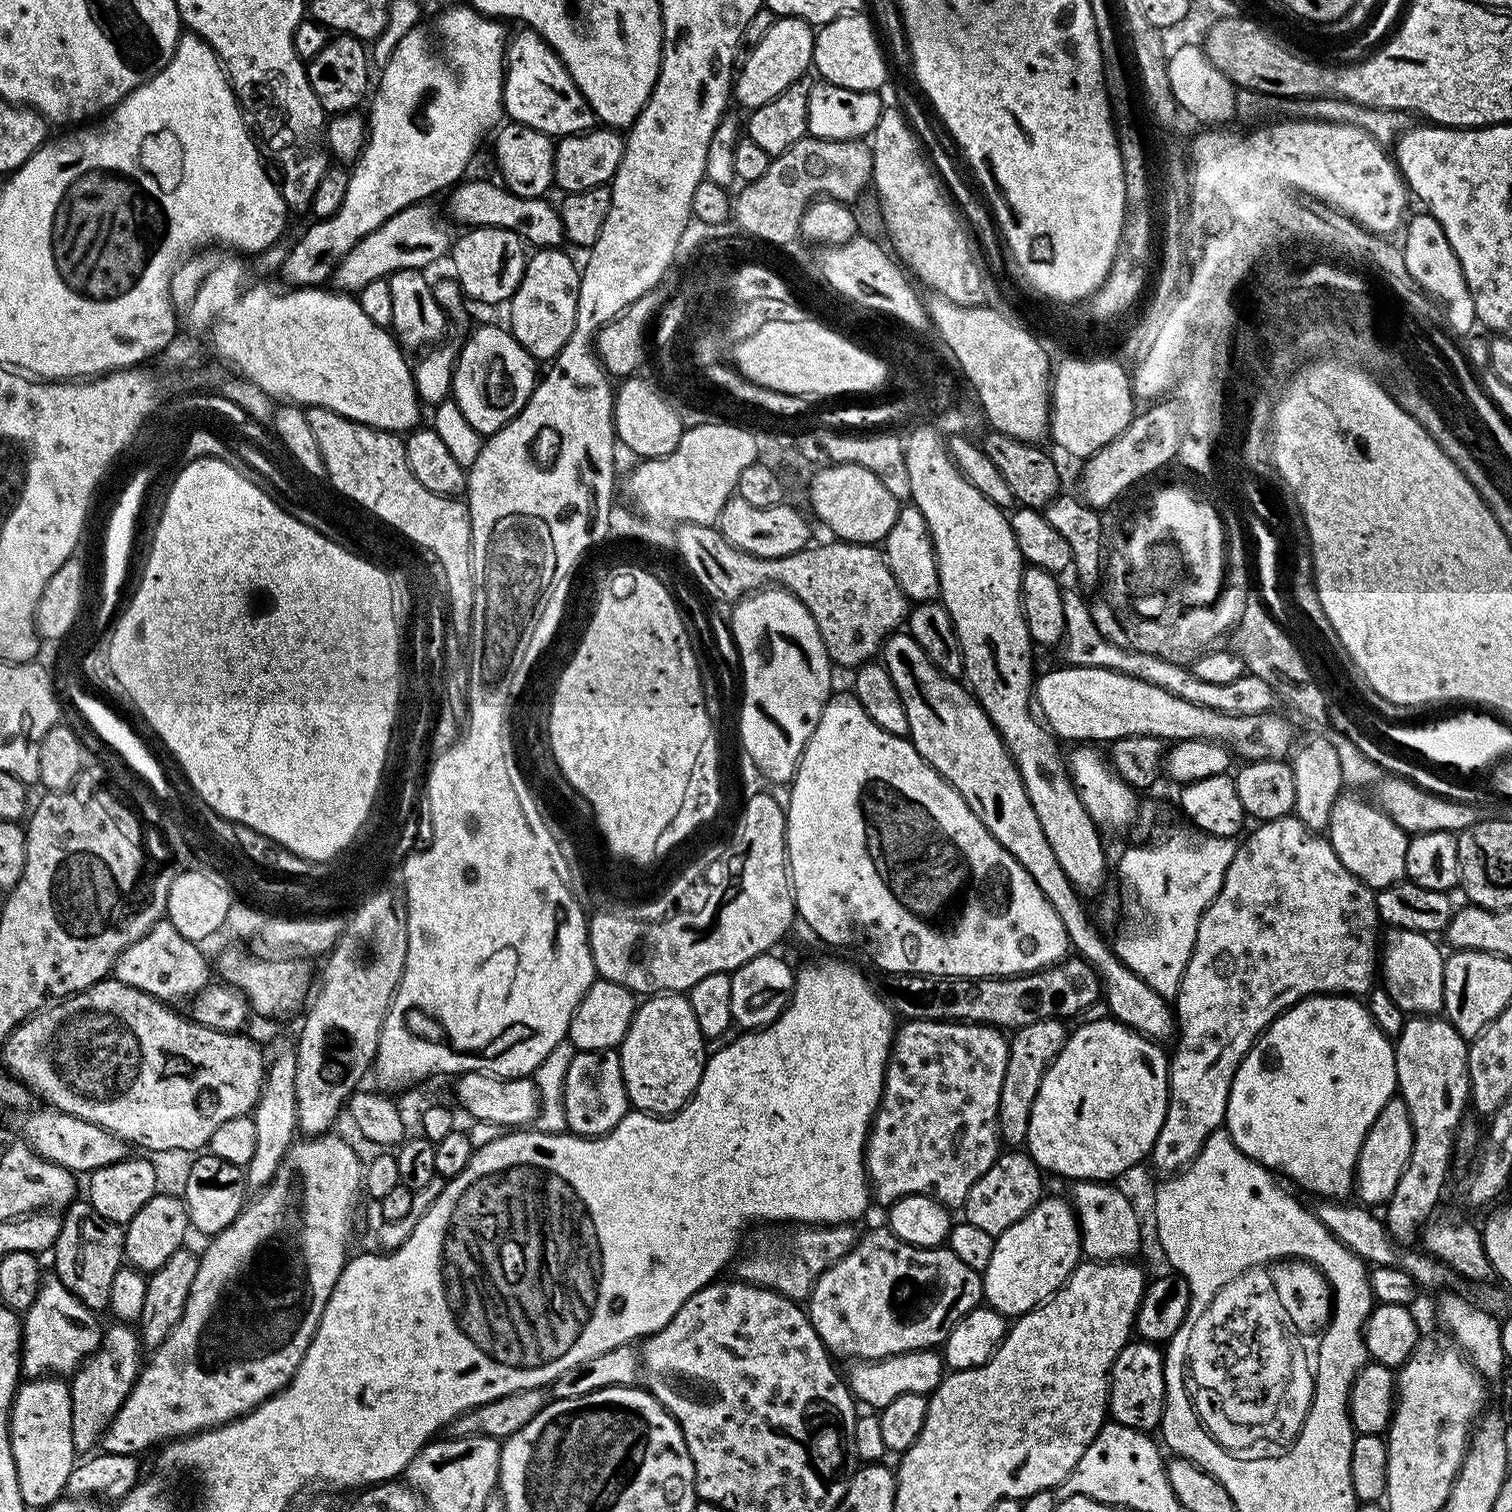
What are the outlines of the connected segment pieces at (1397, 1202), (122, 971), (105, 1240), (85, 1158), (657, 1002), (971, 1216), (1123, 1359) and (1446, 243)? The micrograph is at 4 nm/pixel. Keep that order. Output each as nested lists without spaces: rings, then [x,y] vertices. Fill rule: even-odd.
[[[1413,1015],[1405,1019],[1404,1029],[1395,1037],[1396,1050],[1396,1087],[1399,1099],[1406,1102],[1410,1110],[1410,1120],[1414,1130],[1414,1146],[1410,1150],[1410,1162],[1406,1162],[1406,1170],[1402,1170],[1402,1178],[1398,1178],[1398,1186],[1394,1186],[1394,1194],[1388,1199],[1386,1211],[1382,1219],[1393,1240],[1400,1246],[1412,1246],[1417,1243],[1422,1229],[1428,1223],[1444,1187],[1448,1184],[1448,1171],[1452,1168],[1452,1151],[1458,1148],[1458,1133],[1465,1119],[1464,1111],[1470,1108],[1470,1081],[1468,1078],[1468,1046],[1469,1041],[1446,1018],[1439,1015]]]
[[[157,919],[142,938],[131,941],[128,947],[116,957],[113,977],[126,986],[142,990],[155,996],[161,1002],[184,1000],[195,997],[210,983],[208,964],[200,953],[199,943],[182,938],[178,930],[167,919]]]
[[[76,1200],[65,1209],[61,1219],[59,1238],[52,1246],[52,1251],[54,1251],[56,1264],[55,1275],[64,1282],[64,1285],[73,1290],[86,1288],[89,1286],[92,1276],[91,1307],[96,1310],[100,1310],[100,1307],[104,1308],[109,1303],[112,1274],[119,1270],[124,1262],[124,1228],[119,1224],[110,1224],[108,1220],[102,1219],[86,1200],[81,1200],[81,1202]],[[80,1226],[98,1226],[99,1234],[93,1240],[84,1241]],[[91,1262],[92,1274],[88,1271]]]
[[[51,1106],[41,1107],[41,1112],[29,1111],[24,1117],[23,1139],[44,1160],[54,1162],[68,1169],[73,1174],[91,1174],[102,1166],[110,1166],[119,1160],[127,1160],[130,1156],[130,1145],[127,1140],[115,1136],[110,1130],[98,1126],[94,1122],[86,1122],[77,1116],[65,1112],[57,1112]]]
[[[652,994],[641,999],[636,1006],[636,1013],[624,1035],[618,1049],[620,1053],[620,1069],[626,1085],[626,1100],[633,1109],[661,1118],[667,1118],[684,1107],[692,1099],[698,1082],[704,1073],[704,1052],[706,1037],[698,1030],[698,1018],[694,1018],[694,1010],[684,994]]]
[[[1004,1150],[996,1160],[996,1167],[991,1172],[982,1174],[974,1186],[970,1186],[970,1194],[966,1194],[962,1205],[963,1219],[969,1224],[978,1226],[978,1230],[986,1230],[993,1238],[1000,1236],[1002,1230],[1014,1226],[1042,1198],[1045,1191],[1040,1181],[1041,1168],[1032,1161],[1027,1151]],[[1020,1152],[1020,1153],[1016,1153]],[[992,1179],[993,1184],[988,1184]]]
[[[1136,1338],[1120,1351],[1108,1376],[1108,1415],[1115,1423],[1149,1434],[1159,1429],[1166,1390],[1163,1368],[1164,1353],[1159,1343]]]
[[[1421,214],[1409,222],[1402,255],[1406,270],[1410,270],[1410,278],[1416,287],[1427,293],[1431,299],[1433,296],[1438,303],[1444,304],[1444,316],[1457,337],[1464,336],[1472,327],[1477,327],[1474,298],[1468,289],[1460,259],[1454,254],[1454,246],[1450,246],[1450,238],[1446,238],[1446,230],[1442,230],[1433,216]]]

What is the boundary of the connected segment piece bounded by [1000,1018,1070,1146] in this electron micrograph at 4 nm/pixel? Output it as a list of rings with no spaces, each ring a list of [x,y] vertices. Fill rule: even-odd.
[[[1060,1018],[1030,1022],[1030,1026],[1022,1026],[1011,1033],[1000,1099],[1000,1134],[1005,1145],[1020,1146],[1027,1141],[1030,1112],[1034,1110],[1034,1098],[1038,1098],[1038,1086],[1042,1086],[1046,1070],[1068,1041],[1070,1028],[1064,1024],[1067,1023]]]

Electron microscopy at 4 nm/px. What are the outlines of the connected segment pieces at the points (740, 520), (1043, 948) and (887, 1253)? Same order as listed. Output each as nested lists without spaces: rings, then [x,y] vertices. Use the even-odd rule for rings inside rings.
[[[733,495],[722,506],[718,519],[718,530],[739,552],[757,556],[763,560],[777,560],[809,547],[808,520],[809,517],[791,508],[791,503],[785,502],[778,506],[750,506],[750,502],[742,502],[742,498]]]
[[[833,694],[829,696],[826,706],[822,710],[822,714],[818,718],[818,726],[814,730],[810,741],[810,754],[812,752],[812,760],[808,758],[801,759],[796,767],[795,775],[790,781],[792,793],[786,800],[786,827],[784,830],[784,839],[788,849],[788,871],[792,881],[792,890],[796,897],[796,910],[799,919],[810,926],[814,930],[817,941],[825,940],[828,944],[837,944],[840,948],[861,948],[874,963],[888,974],[915,974],[917,976],[965,976],[967,980],[980,980],[983,976],[1024,976],[1027,972],[1037,972],[1039,968],[1048,968],[1051,964],[1058,964],[1061,960],[1069,955],[1070,945],[1068,935],[1066,934],[1066,926],[1062,926],[1062,918],[1058,918],[1058,914],[1054,912],[1054,906],[1050,906],[1050,902],[1045,898],[1042,890],[1038,888],[1038,882],[1034,882],[1034,878],[1030,874],[1026,874],[1026,870],[1022,870],[1022,866],[1010,854],[1010,850],[1006,850],[994,838],[994,834],[990,834],[990,830],[986,830],[986,826],[982,826],[982,822],[978,822],[978,814],[974,814],[970,810],[970,806],[966,806],[966,802],[962,798],[962,794],[958,794],[958,790],[954,790],[954,786],[950,786],[950,782],[942,779],[937,772],[930,767],[922,758],[922,754],[918,754],[918,750],[909,747],[908,760],[896,760],[896,744],[893,733],[882,730],[882,726],[878,726],[878,722],[874,722],[870,718],[870,714],[866,708],[860,704],[855,695],[839,696]]]
[[[881,1226],[865,1236],[863,1233],[843,1260],[836,1261],[816,1278],[812,1295],[806,1301],[806,1311],[808,1320],[816,1327],[818,1338],[833,1357],[883,1360],[900,1352],[920,1352],[927,1344],[943,1345],[952,1333],[952,1327],[981,1303],[983,1294],[981,1273],[966,1266],[951,1248],[919,1248],[910,1242],[902,1242],[902,1238]]]

